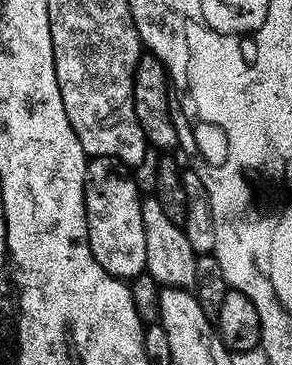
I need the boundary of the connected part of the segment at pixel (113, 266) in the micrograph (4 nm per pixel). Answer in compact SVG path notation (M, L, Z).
M103 157L89 164L86 169L86 220L90 230L90 248L94 259L114 279L131 281L137 275L147 274L146 262L148 261L148 243L142 216L142 199L138 195L138 187L126 175L121 175L109 158Z

